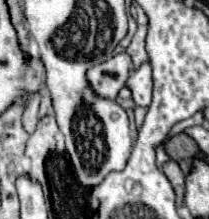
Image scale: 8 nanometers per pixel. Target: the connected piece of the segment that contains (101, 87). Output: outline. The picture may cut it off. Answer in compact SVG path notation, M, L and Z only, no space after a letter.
M119 53L117 57L111 57L101 65L91 67L87 71L87 81L93 93L103 99L115 99L129 77L129 67L131 57L127 53Z

